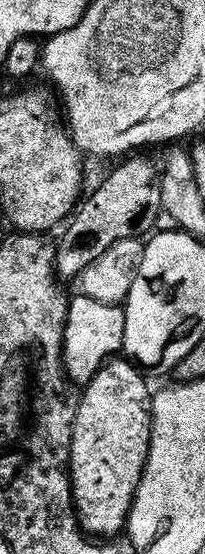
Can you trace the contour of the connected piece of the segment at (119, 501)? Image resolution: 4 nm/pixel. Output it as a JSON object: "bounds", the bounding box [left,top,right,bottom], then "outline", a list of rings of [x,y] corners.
{"bounds":[71,357,152,537],"outline":[[[123,357],[104,363],[82,388],[83,396],[77,399],[75,420],[71,426],[71,501],[75,505],[79,526],[91,537],[115,537],[124,530],[151,444],[152,392],[147,392],[144,372],[134,362],[119,358]]]}

